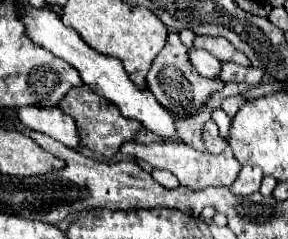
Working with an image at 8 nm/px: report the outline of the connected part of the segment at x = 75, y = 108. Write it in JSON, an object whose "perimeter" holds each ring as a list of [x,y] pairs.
{"perimeter":[[[86,84],[76,86],[76,88],[70,88],[68,94],[58,102],[58,108],[64,114],[68,114],[68,116],[72,116],[76,120],[76,128],[78,128],[78,134],[80,134],[80,146],[92,150],[100,158],[112,158],[114,154],[118,154],[118,150],[120,150],[120,146],[124,142],[136,140],[138,132],[142,130],[142,126],[136,120],[124,118],[118,112],[116,104],[108,102],[104,96],[96,94]]]}

